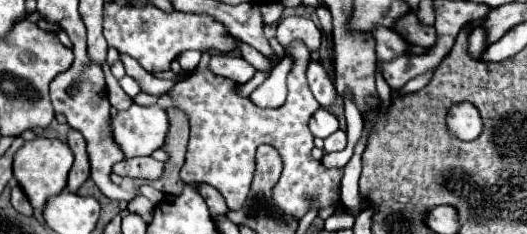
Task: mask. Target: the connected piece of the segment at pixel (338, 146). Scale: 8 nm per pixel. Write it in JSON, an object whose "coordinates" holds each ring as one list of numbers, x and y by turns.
{"coordinates":[[339,129,339,131,335,131,333,135,329,135,329,137,325,139,325,153,343,151,345,145,347,145,347,135,345,135,345,131]]}

